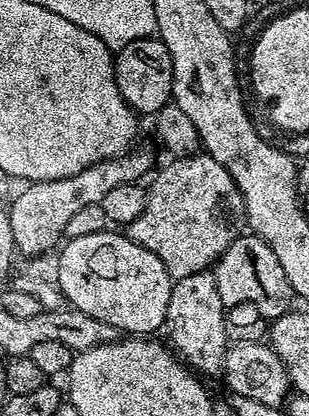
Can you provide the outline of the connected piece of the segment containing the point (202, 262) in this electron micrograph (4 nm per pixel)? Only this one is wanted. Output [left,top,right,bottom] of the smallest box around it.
[128,154,244,281]

